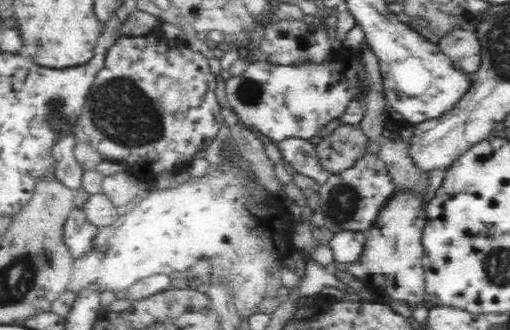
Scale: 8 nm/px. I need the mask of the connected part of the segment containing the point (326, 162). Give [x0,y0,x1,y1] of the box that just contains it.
[317,123,372,173]

